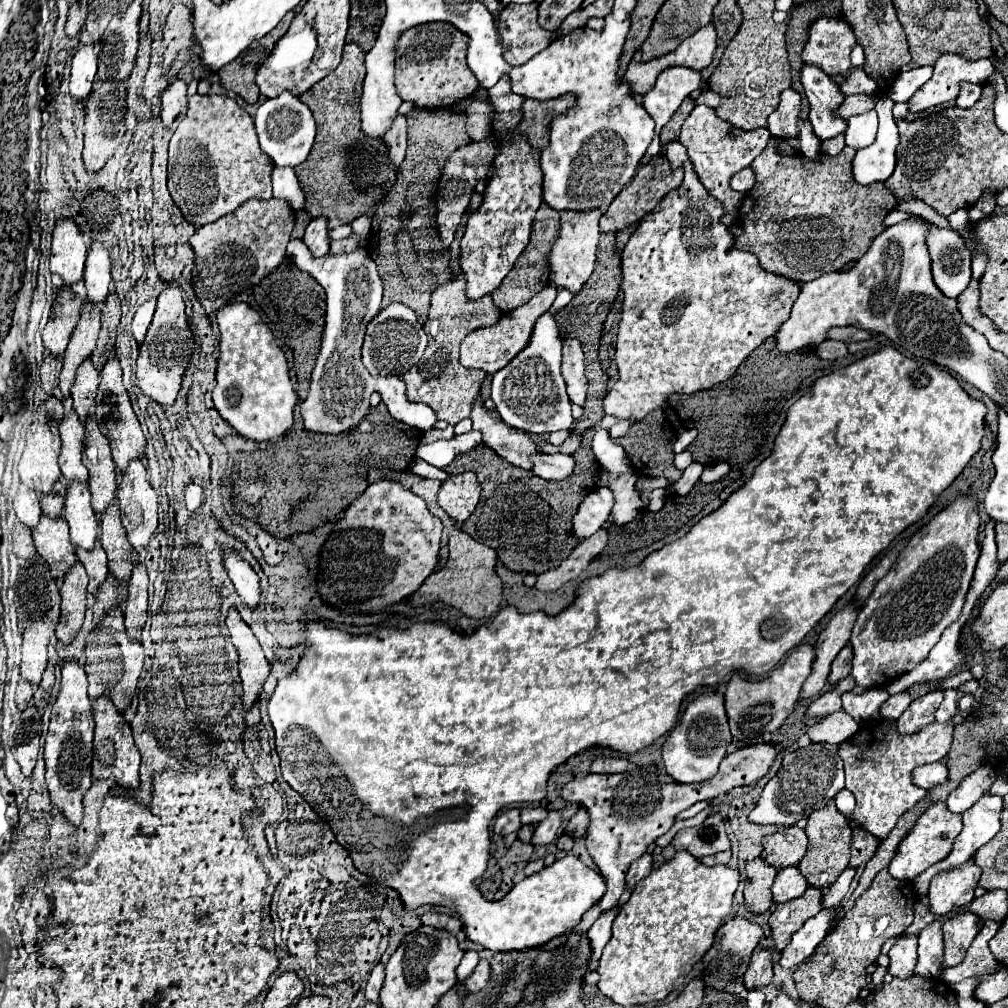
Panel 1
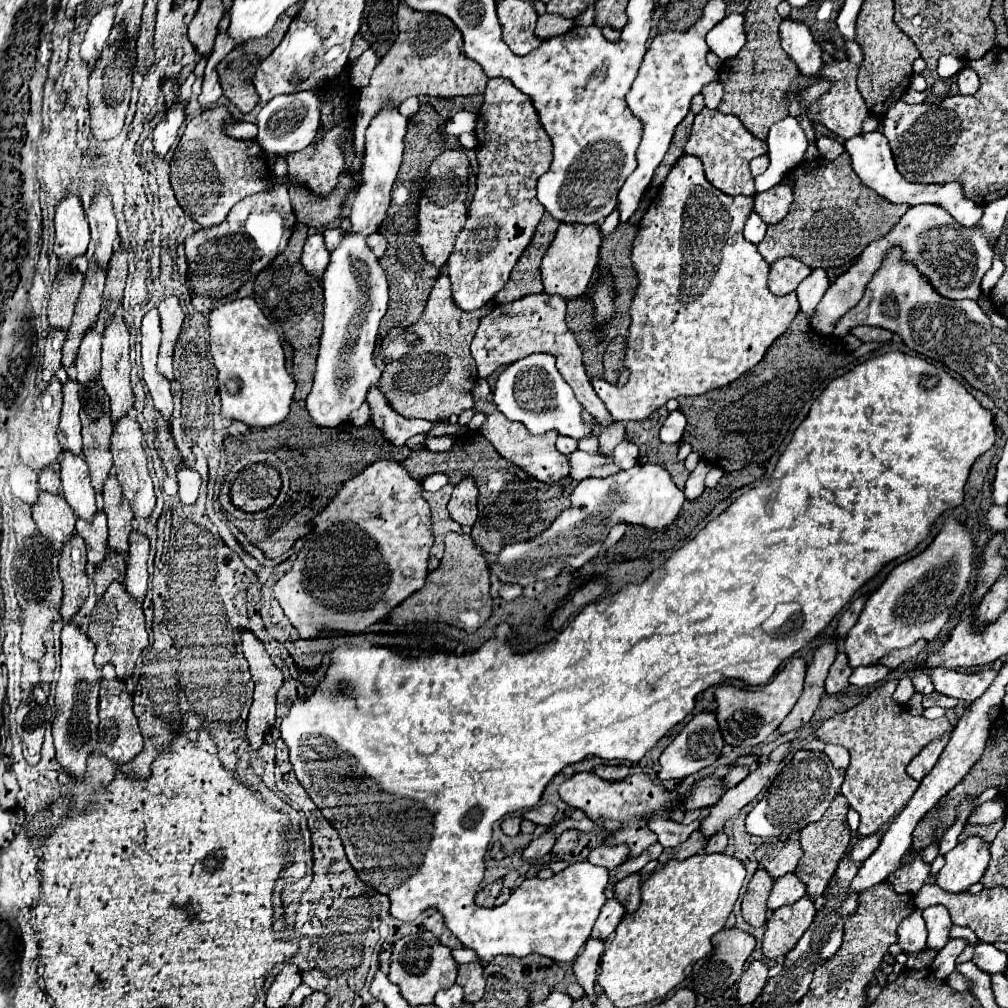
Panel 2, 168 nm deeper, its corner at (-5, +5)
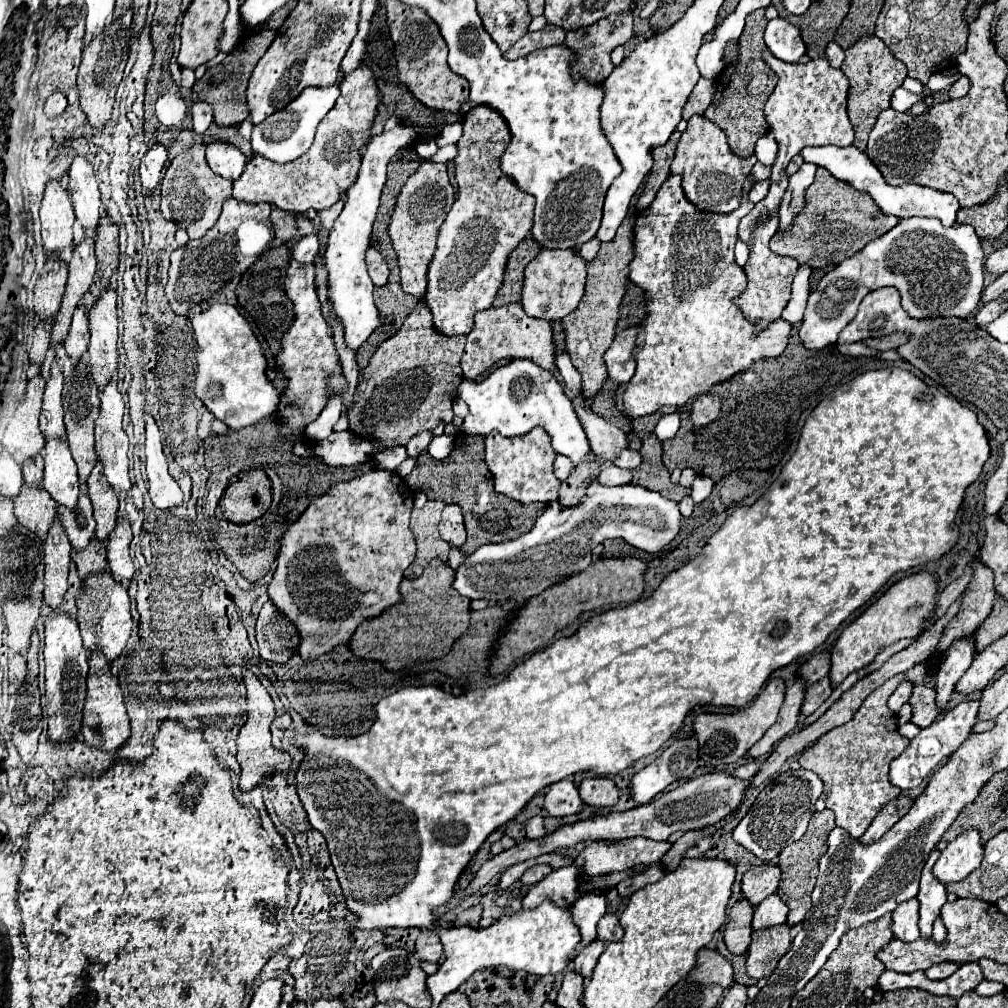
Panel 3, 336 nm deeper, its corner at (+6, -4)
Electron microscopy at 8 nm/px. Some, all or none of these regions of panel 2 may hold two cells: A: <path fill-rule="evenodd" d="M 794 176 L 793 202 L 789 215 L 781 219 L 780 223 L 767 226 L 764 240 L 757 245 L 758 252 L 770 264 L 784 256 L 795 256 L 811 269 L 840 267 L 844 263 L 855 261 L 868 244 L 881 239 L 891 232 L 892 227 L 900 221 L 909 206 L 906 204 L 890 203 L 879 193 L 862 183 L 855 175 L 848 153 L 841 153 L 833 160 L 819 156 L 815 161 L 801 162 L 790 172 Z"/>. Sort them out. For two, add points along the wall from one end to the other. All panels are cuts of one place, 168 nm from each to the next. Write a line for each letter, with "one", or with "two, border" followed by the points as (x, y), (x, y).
A: one

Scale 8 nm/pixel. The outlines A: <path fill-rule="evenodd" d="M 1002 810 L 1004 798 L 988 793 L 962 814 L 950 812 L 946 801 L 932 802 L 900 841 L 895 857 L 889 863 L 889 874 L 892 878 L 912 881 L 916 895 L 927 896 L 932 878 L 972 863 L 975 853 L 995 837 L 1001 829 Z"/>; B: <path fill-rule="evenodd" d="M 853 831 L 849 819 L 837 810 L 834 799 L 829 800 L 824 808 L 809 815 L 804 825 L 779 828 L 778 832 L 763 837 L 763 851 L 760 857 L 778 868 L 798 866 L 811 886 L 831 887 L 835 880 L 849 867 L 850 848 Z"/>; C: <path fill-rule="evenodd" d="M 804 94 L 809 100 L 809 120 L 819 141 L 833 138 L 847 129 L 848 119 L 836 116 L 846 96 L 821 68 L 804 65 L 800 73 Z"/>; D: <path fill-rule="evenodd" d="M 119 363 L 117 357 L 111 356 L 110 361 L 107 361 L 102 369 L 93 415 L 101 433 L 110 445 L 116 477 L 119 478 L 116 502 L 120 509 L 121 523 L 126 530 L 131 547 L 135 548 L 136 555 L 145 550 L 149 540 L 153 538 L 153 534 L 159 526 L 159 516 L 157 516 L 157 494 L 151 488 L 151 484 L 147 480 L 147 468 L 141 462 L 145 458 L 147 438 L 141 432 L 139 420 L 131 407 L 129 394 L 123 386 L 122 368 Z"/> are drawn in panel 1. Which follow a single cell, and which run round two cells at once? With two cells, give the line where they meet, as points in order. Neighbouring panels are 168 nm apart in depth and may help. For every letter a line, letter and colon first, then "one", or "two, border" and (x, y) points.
A: two, border (962, 814), (962, 827), (954, 838), (949, 853), (942, 860), (927, 867), (913, 881)
B: two, border (804, 825), (808, 844), (798, 865)
C: one
D: two, border (140, 461), (134, 459), (119, 478)

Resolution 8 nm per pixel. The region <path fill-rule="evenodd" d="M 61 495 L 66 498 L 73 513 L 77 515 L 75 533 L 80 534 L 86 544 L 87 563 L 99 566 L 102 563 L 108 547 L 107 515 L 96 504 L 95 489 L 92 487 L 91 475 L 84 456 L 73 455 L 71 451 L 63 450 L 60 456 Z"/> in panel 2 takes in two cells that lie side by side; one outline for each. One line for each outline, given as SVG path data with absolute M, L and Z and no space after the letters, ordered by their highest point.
M63 450L60 456L61 495L66 498L73 513L84 521L92 521L98 505L91 475L84 456Z
M103 509L96 510L92 521L77 518L75 533L80 534L86 544L87 563L99 566L109 549L107 515Z

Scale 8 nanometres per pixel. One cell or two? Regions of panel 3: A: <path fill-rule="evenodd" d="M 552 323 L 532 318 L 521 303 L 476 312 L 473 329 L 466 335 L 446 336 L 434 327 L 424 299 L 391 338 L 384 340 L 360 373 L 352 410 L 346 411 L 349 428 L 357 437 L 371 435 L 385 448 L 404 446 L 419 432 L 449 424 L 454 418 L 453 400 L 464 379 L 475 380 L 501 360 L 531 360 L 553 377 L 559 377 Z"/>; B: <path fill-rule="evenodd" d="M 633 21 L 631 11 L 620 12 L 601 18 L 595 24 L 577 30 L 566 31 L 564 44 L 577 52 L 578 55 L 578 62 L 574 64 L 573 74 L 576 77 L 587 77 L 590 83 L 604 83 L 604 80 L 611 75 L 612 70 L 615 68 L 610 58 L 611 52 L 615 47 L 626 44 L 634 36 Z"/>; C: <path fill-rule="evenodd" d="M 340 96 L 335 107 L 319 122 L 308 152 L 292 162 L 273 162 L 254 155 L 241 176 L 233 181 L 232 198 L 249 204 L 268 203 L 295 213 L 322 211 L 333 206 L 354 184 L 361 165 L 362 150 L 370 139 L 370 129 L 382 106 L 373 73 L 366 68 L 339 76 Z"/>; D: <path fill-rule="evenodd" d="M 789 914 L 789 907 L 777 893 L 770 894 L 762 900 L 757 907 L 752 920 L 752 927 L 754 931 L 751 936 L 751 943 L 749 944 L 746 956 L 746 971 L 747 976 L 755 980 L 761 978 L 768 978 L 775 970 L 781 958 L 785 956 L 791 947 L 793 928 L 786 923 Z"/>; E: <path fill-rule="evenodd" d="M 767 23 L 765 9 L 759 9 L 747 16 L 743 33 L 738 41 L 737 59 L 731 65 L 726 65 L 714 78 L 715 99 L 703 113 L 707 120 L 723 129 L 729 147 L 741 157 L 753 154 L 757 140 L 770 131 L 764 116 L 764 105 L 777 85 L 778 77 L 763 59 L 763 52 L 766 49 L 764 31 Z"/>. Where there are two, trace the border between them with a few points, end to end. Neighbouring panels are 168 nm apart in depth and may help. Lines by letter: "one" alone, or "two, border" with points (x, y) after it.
A: two, border (466, 335), (459, 360), (464, 378)
B: one
C: one
D: two, border (786, 923), (770, 926), (754, 929)
E: one

